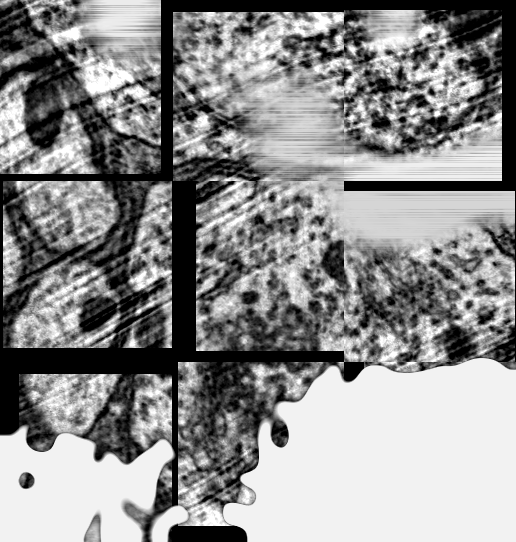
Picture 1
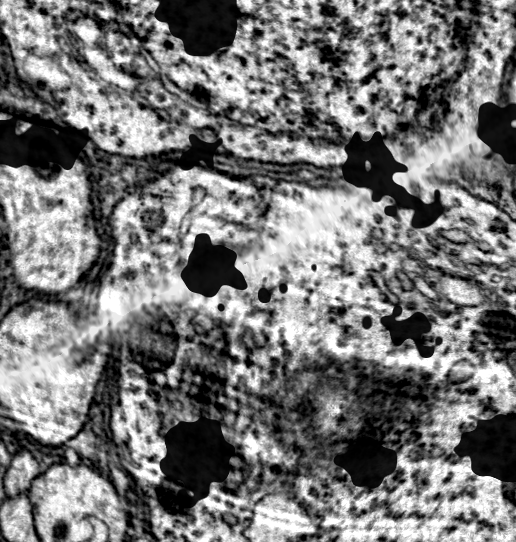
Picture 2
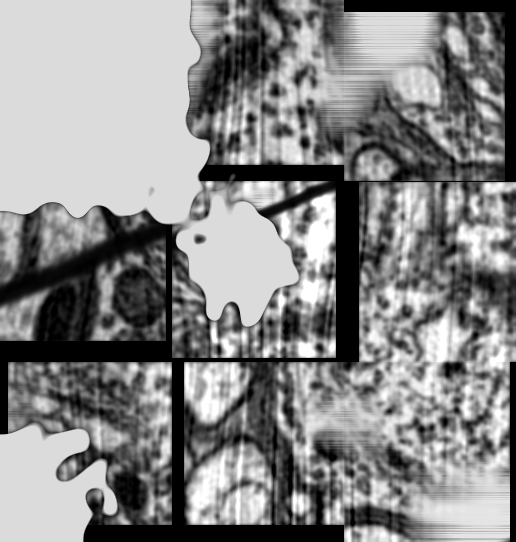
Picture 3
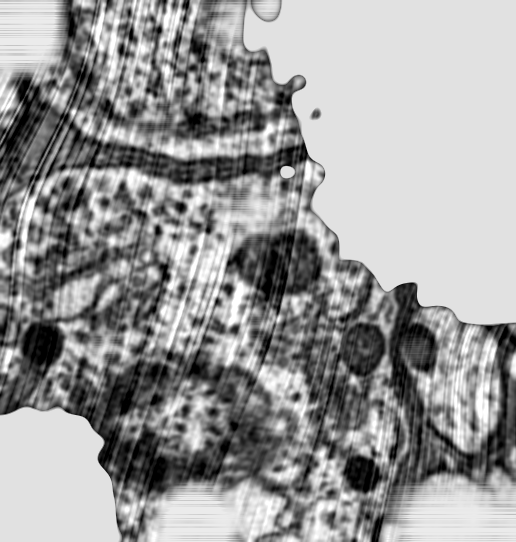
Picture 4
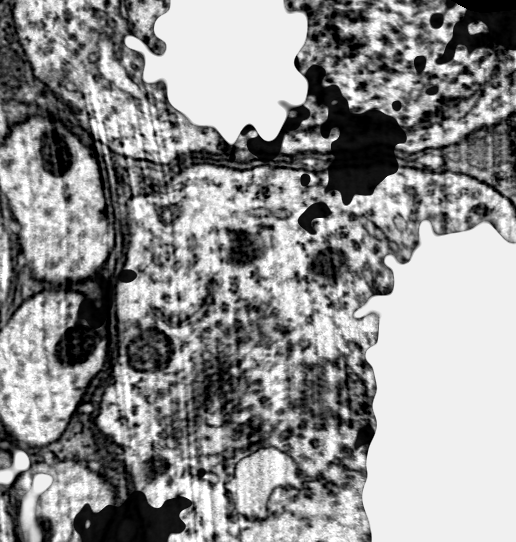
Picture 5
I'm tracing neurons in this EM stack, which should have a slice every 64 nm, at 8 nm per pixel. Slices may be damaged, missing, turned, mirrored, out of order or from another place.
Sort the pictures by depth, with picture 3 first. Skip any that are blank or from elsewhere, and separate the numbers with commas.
3, 4, 2, 5, 1

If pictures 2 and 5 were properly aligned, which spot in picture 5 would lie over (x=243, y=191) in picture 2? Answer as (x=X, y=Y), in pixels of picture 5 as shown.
(x=248, y=179)

